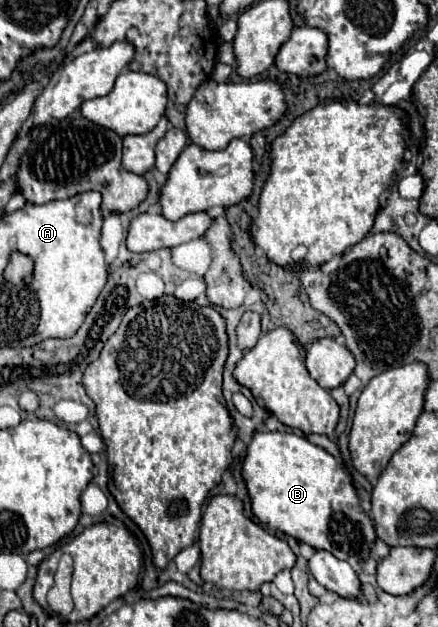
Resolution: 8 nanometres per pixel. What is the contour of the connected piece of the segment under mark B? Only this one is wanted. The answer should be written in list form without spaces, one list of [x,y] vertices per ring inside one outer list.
[[[256,431],[246,449],[242,477],[252,513],[270,531],[296,537],[314,549],[326,549],[344,561],[348,561],[348,555],[356,559],[370,555],[376,539],[374,525],[362,511],[346,469],[322,447],[294,433]]]

